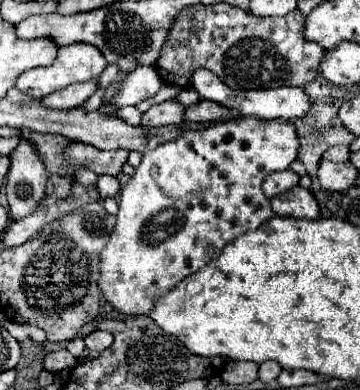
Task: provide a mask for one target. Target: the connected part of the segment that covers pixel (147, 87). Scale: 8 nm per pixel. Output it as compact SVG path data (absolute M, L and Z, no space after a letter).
M139 66L131 74L125 76L125 82L121 82L121 90L113 96L113 104L117 108L139 104L141 100L157 94L161 88L161 78L153 66Z

